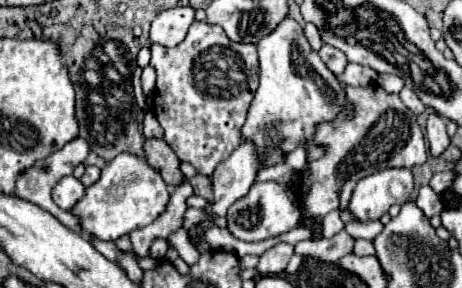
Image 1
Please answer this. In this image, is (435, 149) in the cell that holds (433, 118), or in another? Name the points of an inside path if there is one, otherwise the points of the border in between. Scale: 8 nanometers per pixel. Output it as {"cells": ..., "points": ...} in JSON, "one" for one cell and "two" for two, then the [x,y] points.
{"cells":"one","points":[[441,134]]}

